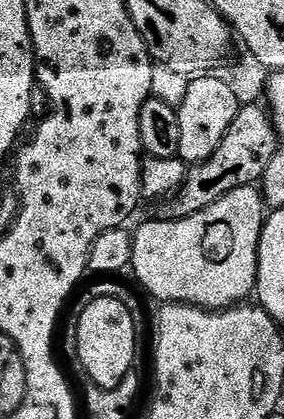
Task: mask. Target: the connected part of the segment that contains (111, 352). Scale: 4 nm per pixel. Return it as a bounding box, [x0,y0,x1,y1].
[77,295,137,391]

